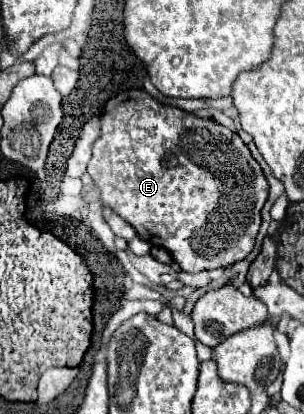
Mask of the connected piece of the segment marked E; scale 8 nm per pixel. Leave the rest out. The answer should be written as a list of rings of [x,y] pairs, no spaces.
[[[130,90],[130,92],[118,94],[114,98],[110,98],[102,110],[102,136],[92,146],[92,158],[88,162],[88,174],[92,176],[96,186],[100,188],[102,204],[110,206],[118,216],[122,216],[128,224],[132,224],[134,230],[138,232],[138,236],[144,238],[148,244],[166,248],[170,252],[170,256],[174,258],[174,262],[178,262],[180,268],[190,272],[190,274],[232,266],[232,264],[244,260],[252,252],[252,246],[254,246],[254,240],[256,240],[256,234],[260,228],[260,210],[268,198],[268,182],[262,174],[260,164],[252,158],[252,154],[250,154],[248,146],[242,142],[242,138],[236,132],[228,130],[226,126],[222,126],[214,120],[204,120],[204,118],[198,118],[190,112],[180,110],[180,108],[160,104],[146,90]]]

